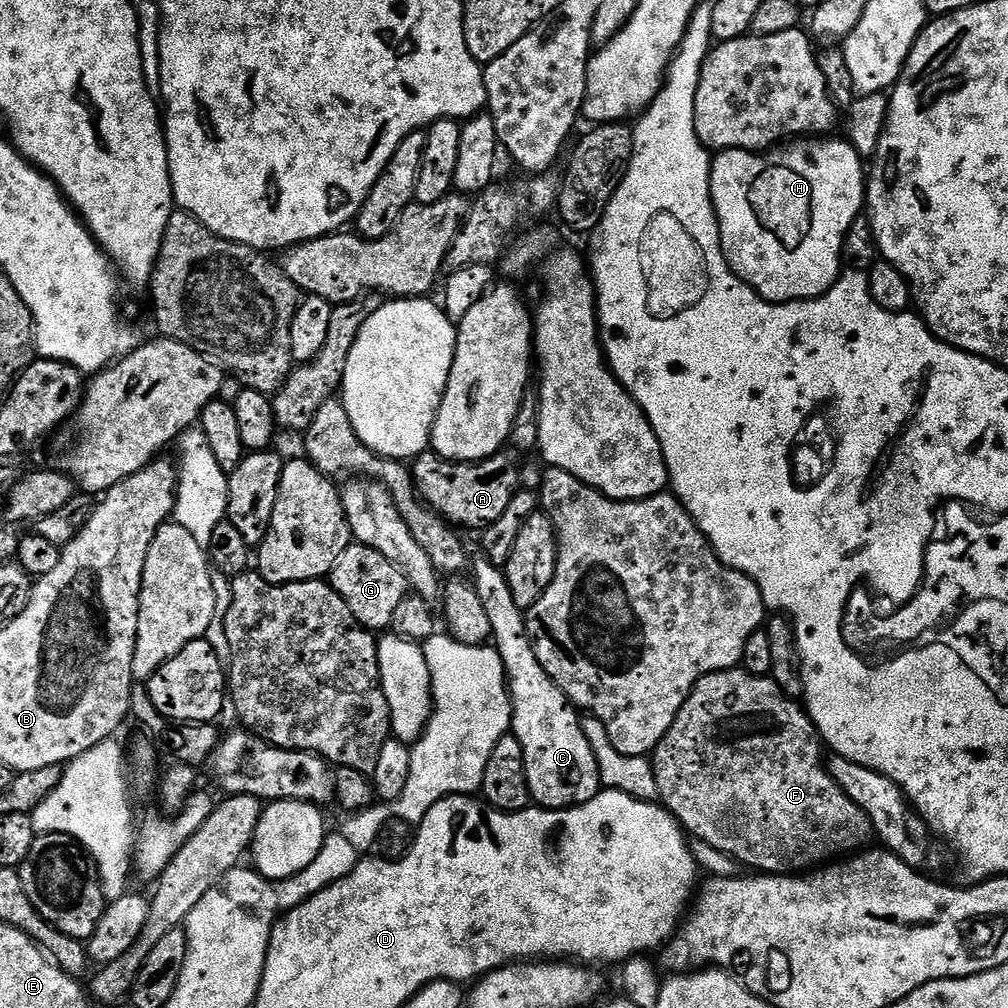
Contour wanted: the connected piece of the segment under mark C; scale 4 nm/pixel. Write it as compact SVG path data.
M480 554L470 564L470 576L478 590L478 598L482 598L482 607L490 614L492 640L497 654L502 658L504 675L508 678L508 690L512 697L512 726L511 735L522 742L522 754L526 762L526 782L533 801L539 807L549 810L563 810L575 808L578 804L585 804L595 798L602 785L598 762L594 758L594 750L590 750L590 742L586 738L582 727L582 716L574 707L568 695L560 689L542 670L542 662L538 662L538 654L534 654L532 640L528 636L528 621L525 613L514 602L514 594L510 594L510 582L504 577L504 569L499 564L488 560Z

